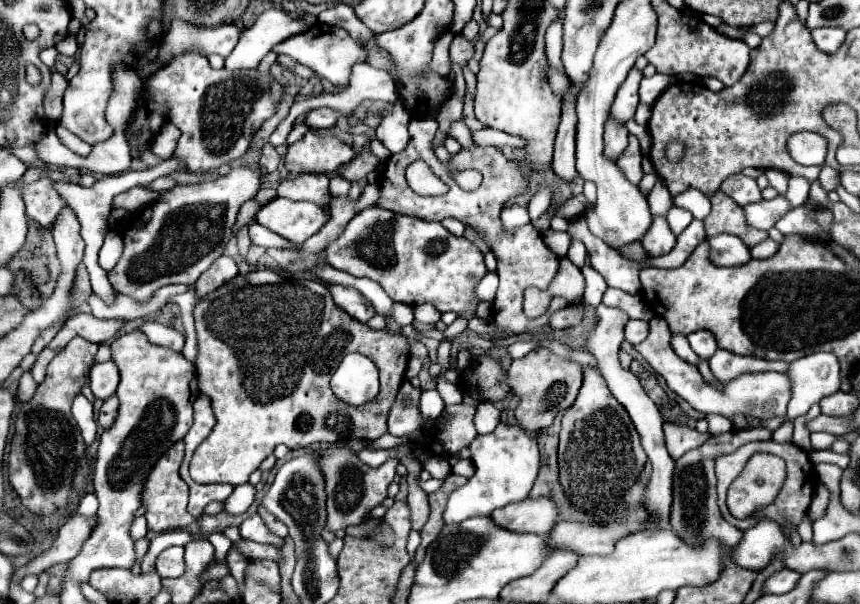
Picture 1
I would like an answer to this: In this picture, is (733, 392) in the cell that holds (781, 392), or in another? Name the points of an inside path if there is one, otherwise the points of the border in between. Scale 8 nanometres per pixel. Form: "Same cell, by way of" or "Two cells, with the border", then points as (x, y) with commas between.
Same cell, by way of (774, 388)

